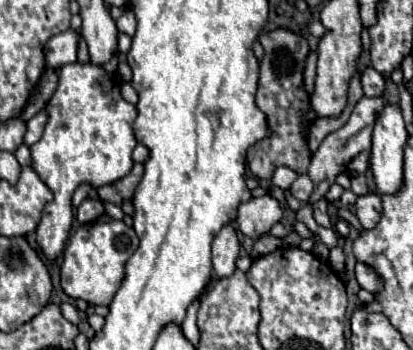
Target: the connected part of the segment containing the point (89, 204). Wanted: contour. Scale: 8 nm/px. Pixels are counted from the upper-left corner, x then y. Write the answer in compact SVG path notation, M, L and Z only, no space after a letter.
M85 199L77 209L77 219L79 223L91 223L91 221L97 221L103 215L103 211L105 207L101 199Z

